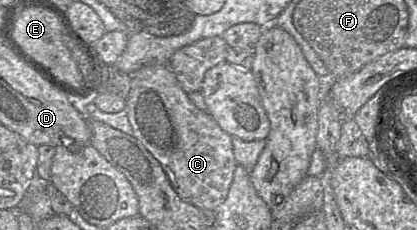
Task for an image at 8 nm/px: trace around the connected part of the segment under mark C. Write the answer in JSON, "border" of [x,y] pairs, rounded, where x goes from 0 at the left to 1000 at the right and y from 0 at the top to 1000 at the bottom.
{"border":[[[350,283],[312,326],[300,478],[321,596],[384,709],[427,852],[480,913],[516,917],[547,848],[568,722],[556,596],[460,448],[405,283]]]}

